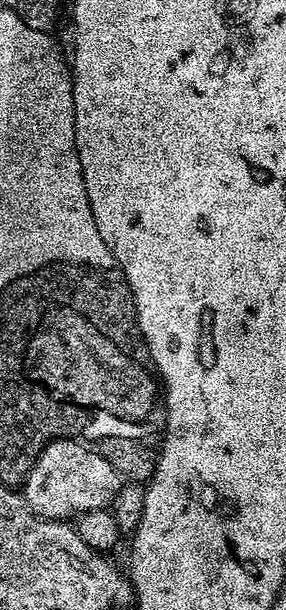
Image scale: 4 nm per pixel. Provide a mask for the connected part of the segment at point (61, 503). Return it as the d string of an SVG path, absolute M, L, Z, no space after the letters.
M58 438L36 457L22 483L22 497L40 518L72 520L88 510L111 507L121 485L121 475L95 448L75 438Z

